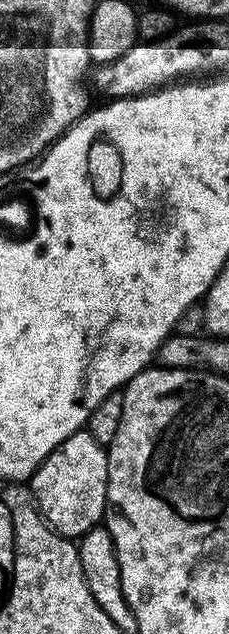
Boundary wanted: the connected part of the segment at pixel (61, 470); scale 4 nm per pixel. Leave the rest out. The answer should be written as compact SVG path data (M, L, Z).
M80 430L49 453L35 475L30 477L29 485L44 520L62 536L82 538L104 519L107 510L108 455L108 449L98 444L90 432Z

